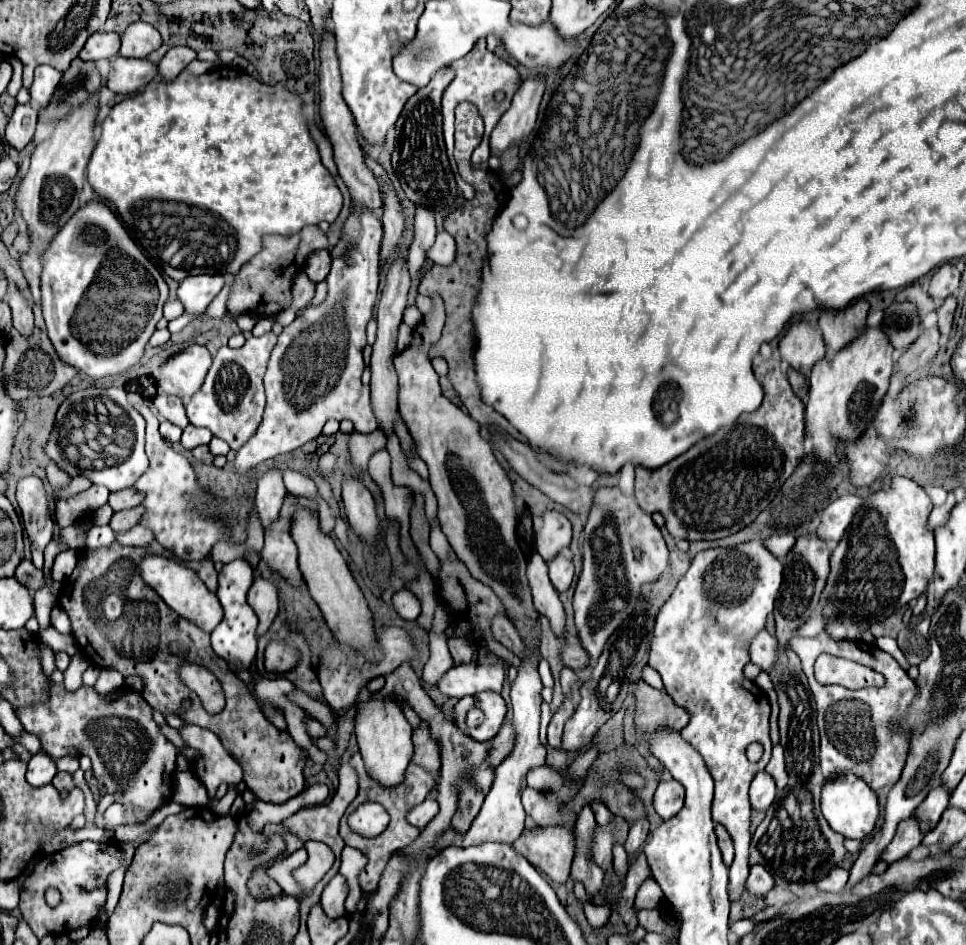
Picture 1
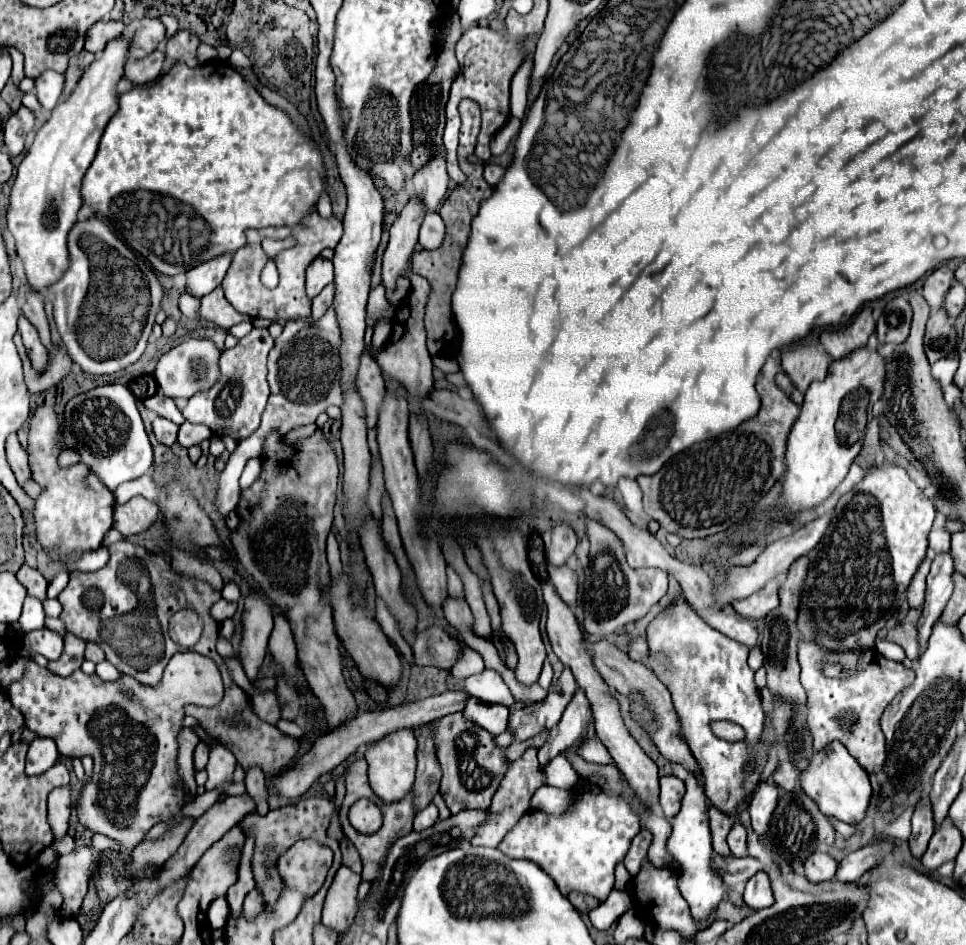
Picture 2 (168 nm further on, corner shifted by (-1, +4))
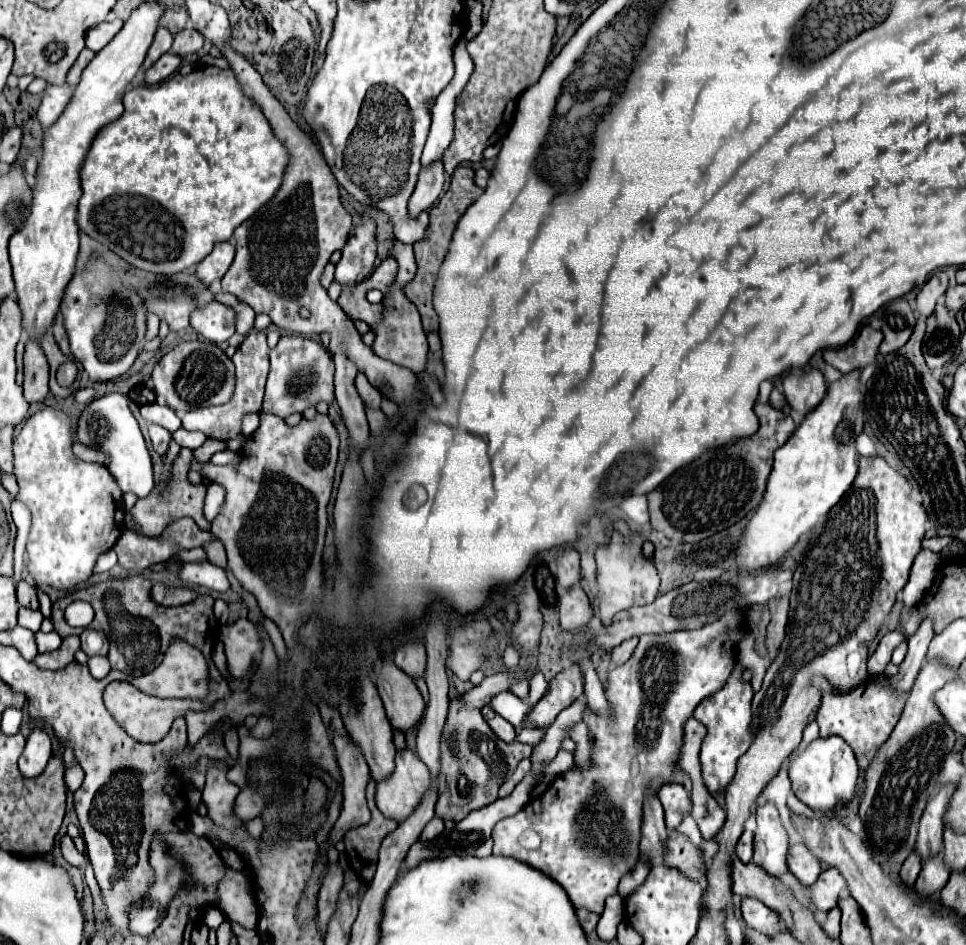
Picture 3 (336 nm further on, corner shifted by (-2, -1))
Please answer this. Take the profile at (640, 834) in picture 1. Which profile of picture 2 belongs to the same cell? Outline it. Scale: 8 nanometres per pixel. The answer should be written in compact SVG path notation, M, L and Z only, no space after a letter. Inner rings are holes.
M642 828L642 830L634 836L632 846L630 846L630 850L628 850L626 858L624 858L624 866L626 866L626 870L628 870L632 876L636 876L638 870L642 868L642 862L646 860L646 852L648 852L650 842L652 842L652 834L650 834L646 828Z

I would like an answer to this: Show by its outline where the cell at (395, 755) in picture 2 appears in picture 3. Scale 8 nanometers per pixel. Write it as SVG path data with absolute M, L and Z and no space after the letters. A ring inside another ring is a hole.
M403 749L397 753L395 771L377 785L375 793L377 807L385 817L403 821L413 813L427 785L429 785L427 765L419 761L415 751Z

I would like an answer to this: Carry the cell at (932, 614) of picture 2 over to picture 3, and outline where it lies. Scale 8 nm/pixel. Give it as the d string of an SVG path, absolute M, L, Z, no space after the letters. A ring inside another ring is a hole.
M927 617L923 619L923 623L919 625L919 629L915 631L915 635L911 635L907 639L907 645L909 645L909 651L903 659L903 663L899 665L899 675L895 677L887 677L887 681L891 681L891 685L895 685L895 689L903 689L903 691L909 691L913 687L913 681L921 669L921 665L925 663L925 657L927 657L927 647L933 639L935 631L933 631L933 619Z

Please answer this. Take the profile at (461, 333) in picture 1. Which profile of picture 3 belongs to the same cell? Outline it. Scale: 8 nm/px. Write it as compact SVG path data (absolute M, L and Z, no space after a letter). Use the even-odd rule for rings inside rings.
M459 167L455 169L453 173L453 179L451 179L451 187L449 191L441 197L439 205L435 205L431 211L429 211L429 217L431 217L431 229L427 231L427 237L419 243L413 245L415 249L415 259L417 259L417 275L415 279L411 281L411 285L405 289L405 295L409 297L409 301L413 301L421 313L421 321L423 321L423 329L425 333L431 333L431 331L437 331L439 329L439 319L437 319L437 313L433 309L433 285L437 281L437 275L439 275L439 267L447 255L447 249L449 249L449 243L451 243L451 237L455 233L455 227L459 223L459 219L463 217L463 213L467 211L467 207L479 199L483 195L483 189L475 185L475 171L469 169L469 167Z

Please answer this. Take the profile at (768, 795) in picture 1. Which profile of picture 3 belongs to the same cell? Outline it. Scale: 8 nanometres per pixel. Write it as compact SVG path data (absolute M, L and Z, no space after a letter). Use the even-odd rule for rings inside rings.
M773 803L761 805L757 809L753 861L769 875L779 877L787 871L787 847L787 833L783 829L777 807Z

